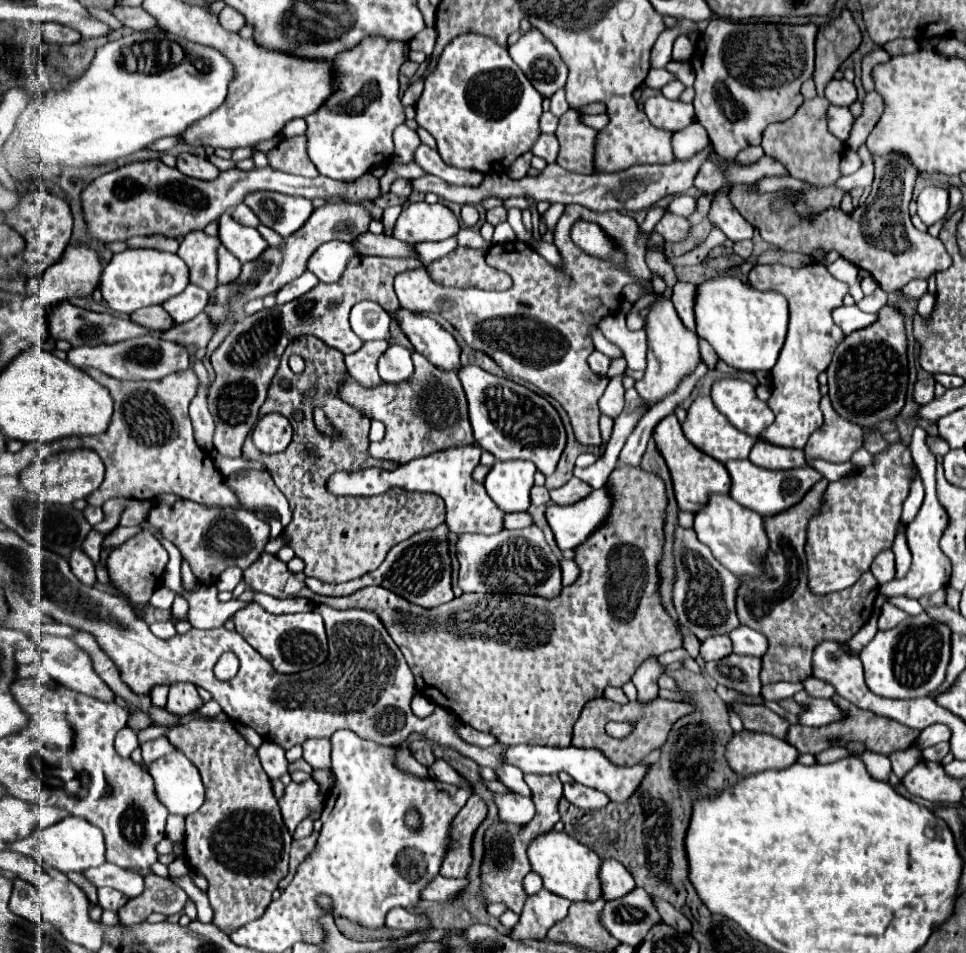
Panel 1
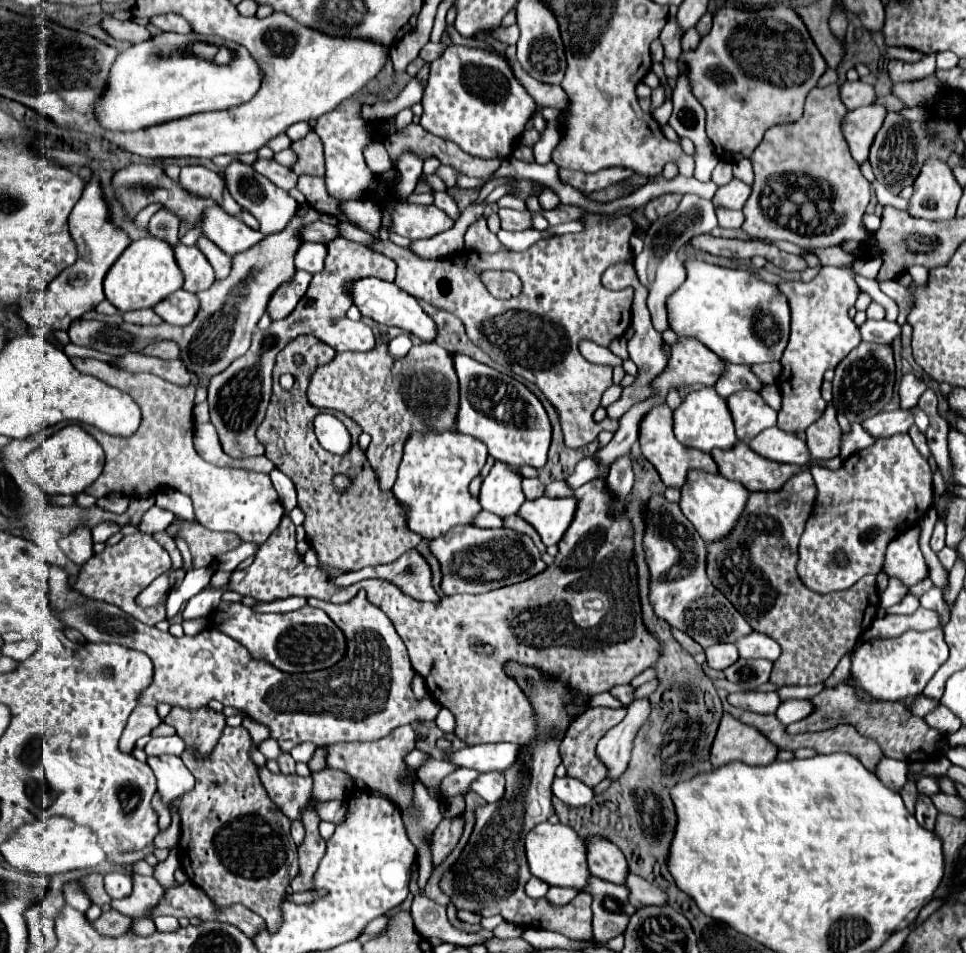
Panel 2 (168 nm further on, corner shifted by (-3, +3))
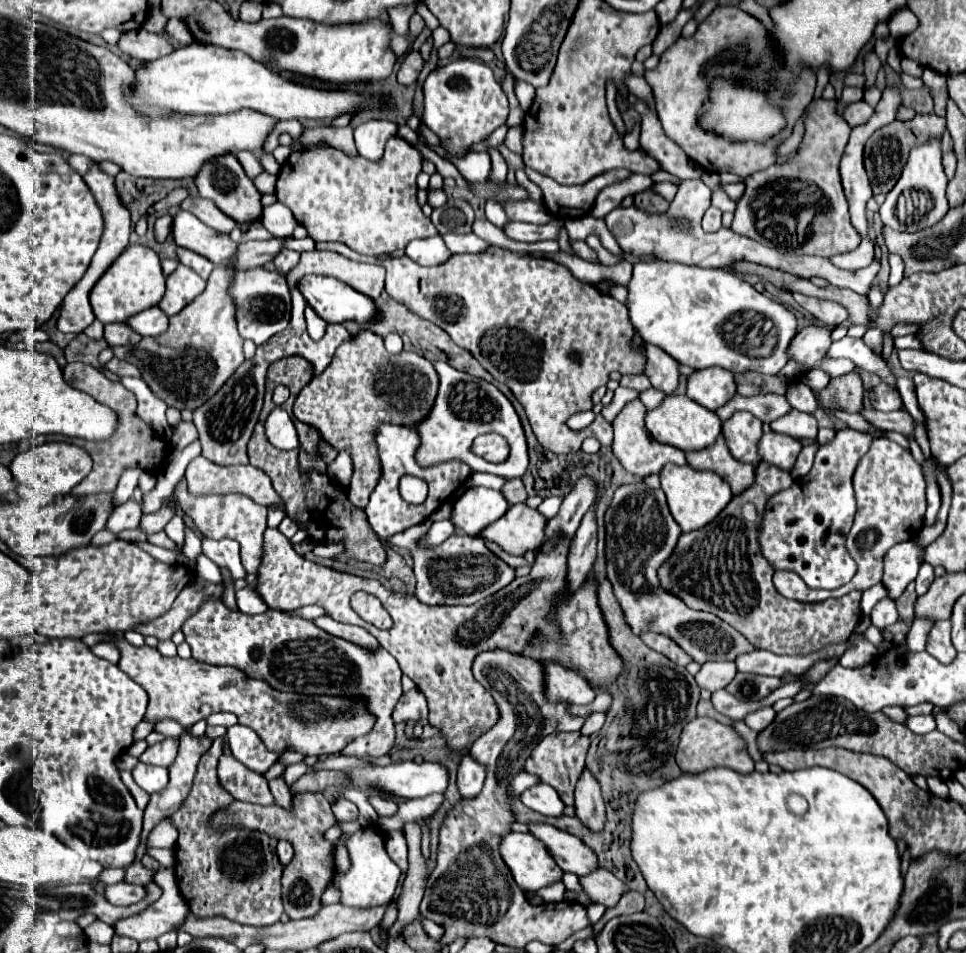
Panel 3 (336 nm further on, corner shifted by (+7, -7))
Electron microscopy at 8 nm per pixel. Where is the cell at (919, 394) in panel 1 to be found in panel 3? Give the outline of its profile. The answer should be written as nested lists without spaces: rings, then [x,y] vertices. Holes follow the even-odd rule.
[[[879,383],[879,385],[873,387],[873,391],[871,391],[871,403],[873,403],[875,409],[885,411],[885,413],[897,411],[897,409],[903,407],[899,391],[895,387],[887,385],[887,383]]]

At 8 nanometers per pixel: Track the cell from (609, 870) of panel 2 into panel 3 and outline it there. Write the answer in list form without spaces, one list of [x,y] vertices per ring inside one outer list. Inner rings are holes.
[[[545,823],[529,825],[529,829],[537,839],[541,839],[547,845],[553,859],[563,871],[581,877],[581,875],[589,875],[589,871],[599,867],[595,851],[585,847],[585,843],[581,843],[581,839],[577,839],[575,835]]]

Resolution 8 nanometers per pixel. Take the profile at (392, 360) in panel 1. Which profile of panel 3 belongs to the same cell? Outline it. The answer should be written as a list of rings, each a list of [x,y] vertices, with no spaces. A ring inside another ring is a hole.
[[[391,333],[391,335],[385,337],[385,347],[387,347],[387,351],[389,351],[391,355],[399,355],[399,351],[403,351],[403,341],[401,341],[399,335]]]

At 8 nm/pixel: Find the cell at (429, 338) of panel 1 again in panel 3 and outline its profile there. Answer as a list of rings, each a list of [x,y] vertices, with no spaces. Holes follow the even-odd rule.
[[[305,275],[299,289],[309,307],[313,307],[329,323],[355,321],[367,325],[381,319],[381,309],[371,297],[353,291],[347,283],[333,277]]]

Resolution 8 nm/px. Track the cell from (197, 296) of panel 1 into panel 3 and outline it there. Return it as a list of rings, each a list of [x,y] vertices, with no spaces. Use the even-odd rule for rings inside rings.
[[[151,307],[151,309],[145,309],[137,315],[133,315],[129,321],[127,321],[137,333],[141,335],[161,335],[161,331],[165,331],[165,327],[169,327],[169,317],[159,309],[159,307]]]

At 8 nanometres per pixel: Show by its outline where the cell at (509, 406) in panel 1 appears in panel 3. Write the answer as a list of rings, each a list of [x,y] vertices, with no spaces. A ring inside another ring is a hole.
[[[437,361],[435,369],[437,369],[439,381],[441,381],[439,395],[435,399],[435,407],[431,409],[429,417],[417,425],[417,431],[421,435],[421,447],[417,451],[417,461],[421,465],[433,465],[439,461],[461,459],[473,471],[481,471],[481,473],[493,473],[493,475],[499,475],[505,479],[525,475],[525,471],[529,467],[529,447],[527,447],[525,431],[521,427],[519,415],[517,415],[513,403],[495,385],[481,381],[473,375],[461,373],[461,371],[453,369],[449,363]],[[483,433],[499,433],[507,439],[511,451],[503,463],[489,463],[483,457],[471,455],[471,451],[469,451],[471,441]]]

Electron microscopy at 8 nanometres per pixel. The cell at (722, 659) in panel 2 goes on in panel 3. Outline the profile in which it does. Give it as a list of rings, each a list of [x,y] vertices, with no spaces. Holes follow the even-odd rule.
[[[709,661],[709,663],[703,663],[695,679],[701,689],[707,689],[713,693],[717,689],[727,687],[729,681],[735,677],[735,673],[737,669],[735,669],[735,663],[731,661]]]

